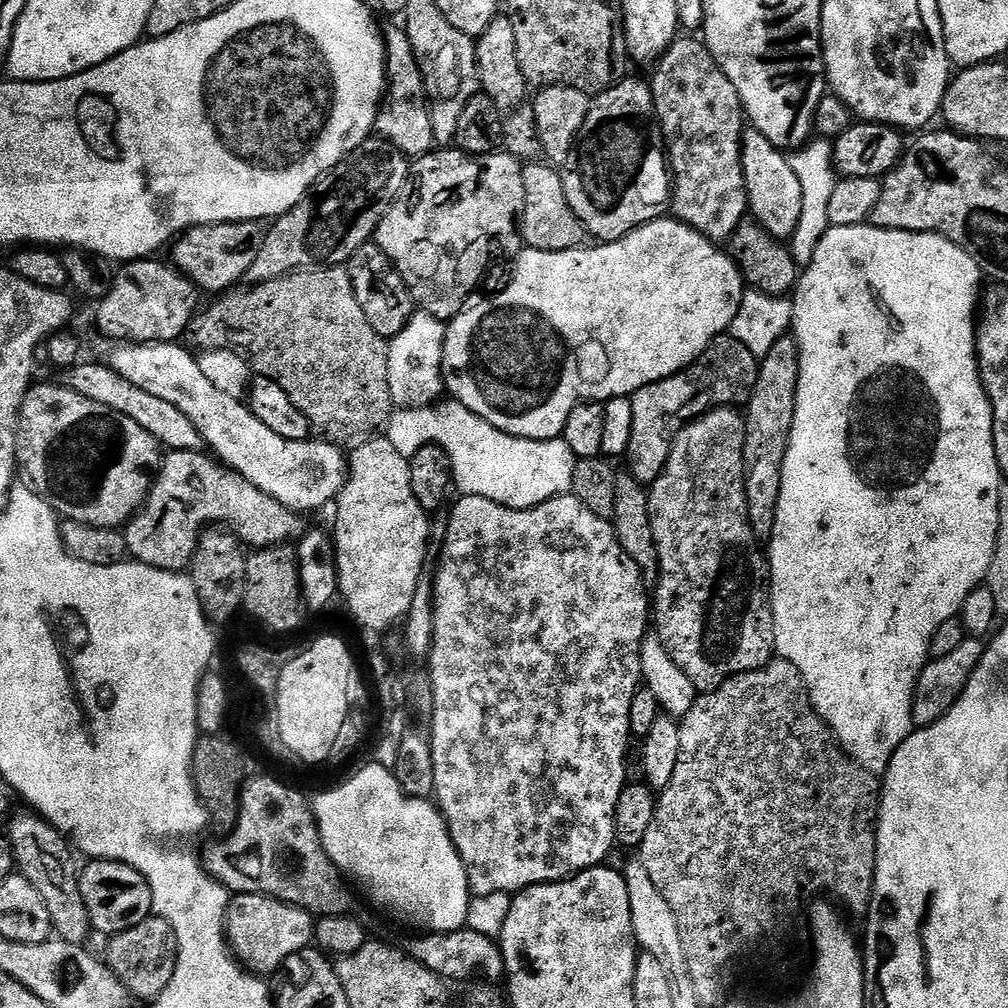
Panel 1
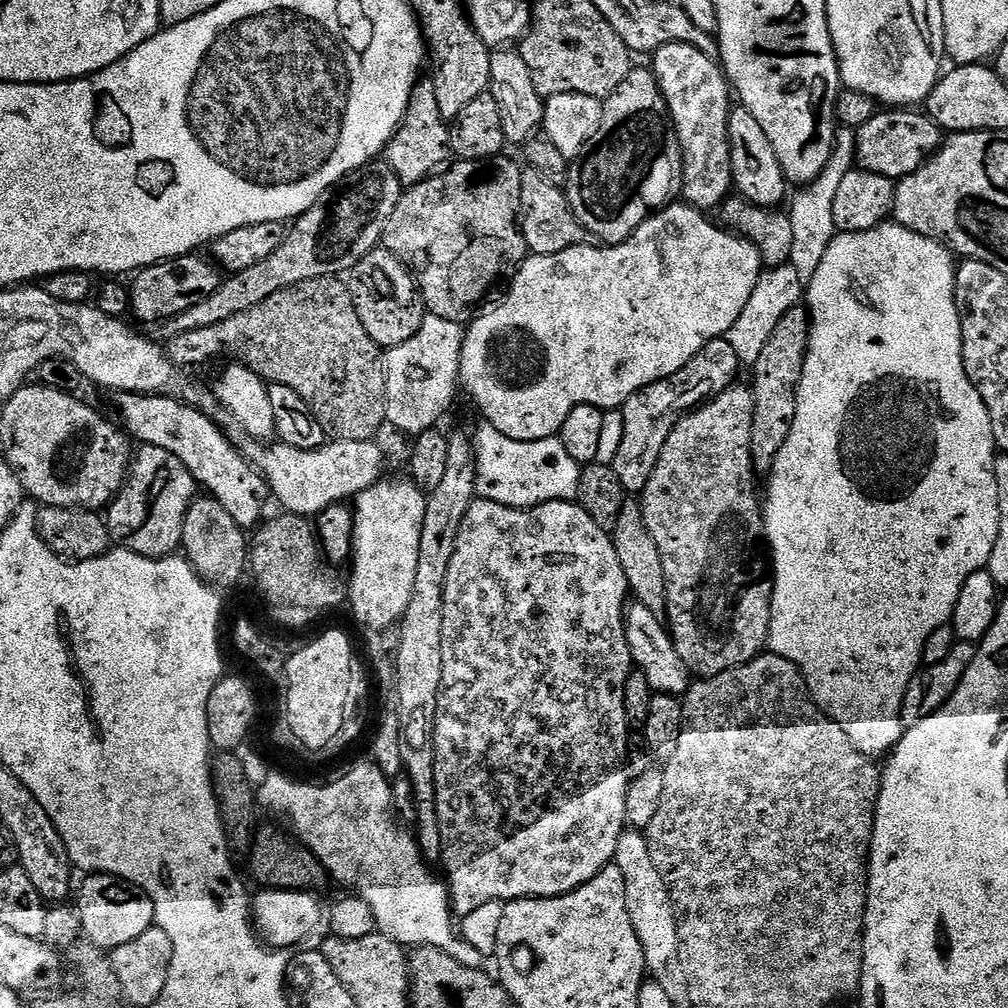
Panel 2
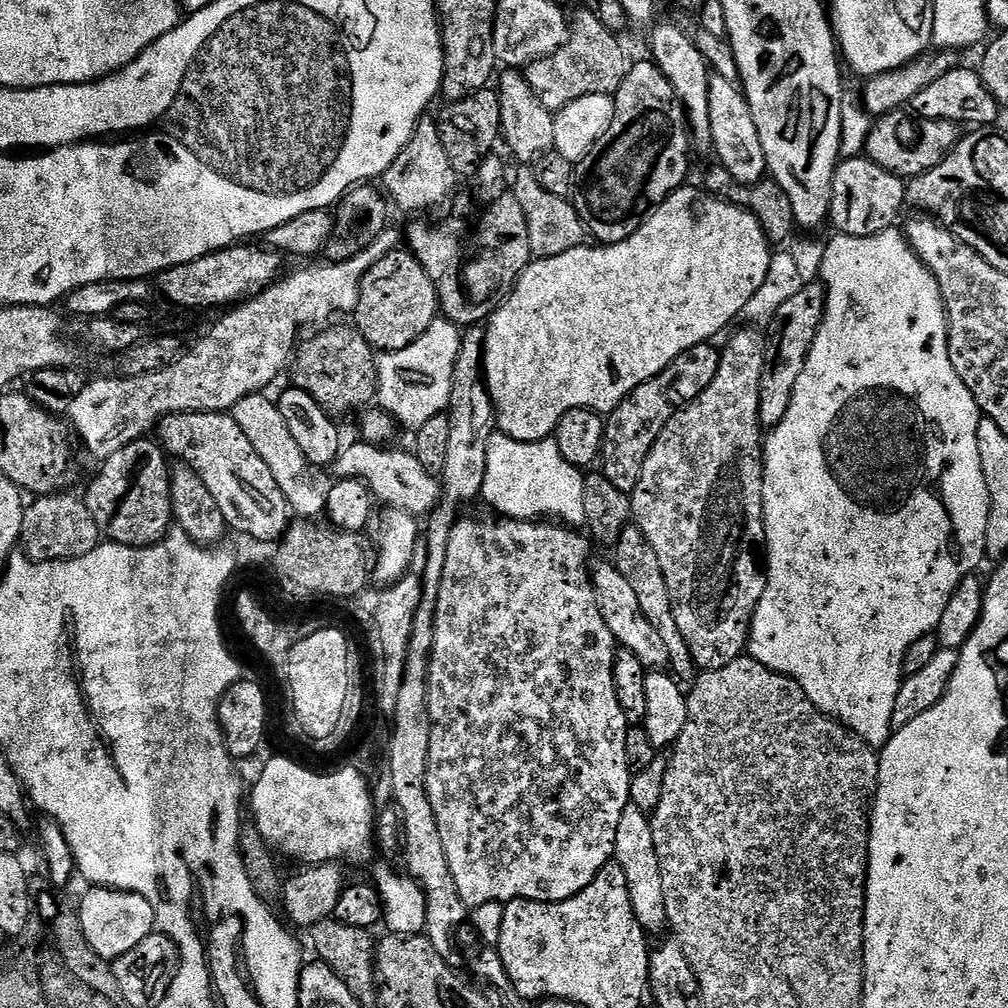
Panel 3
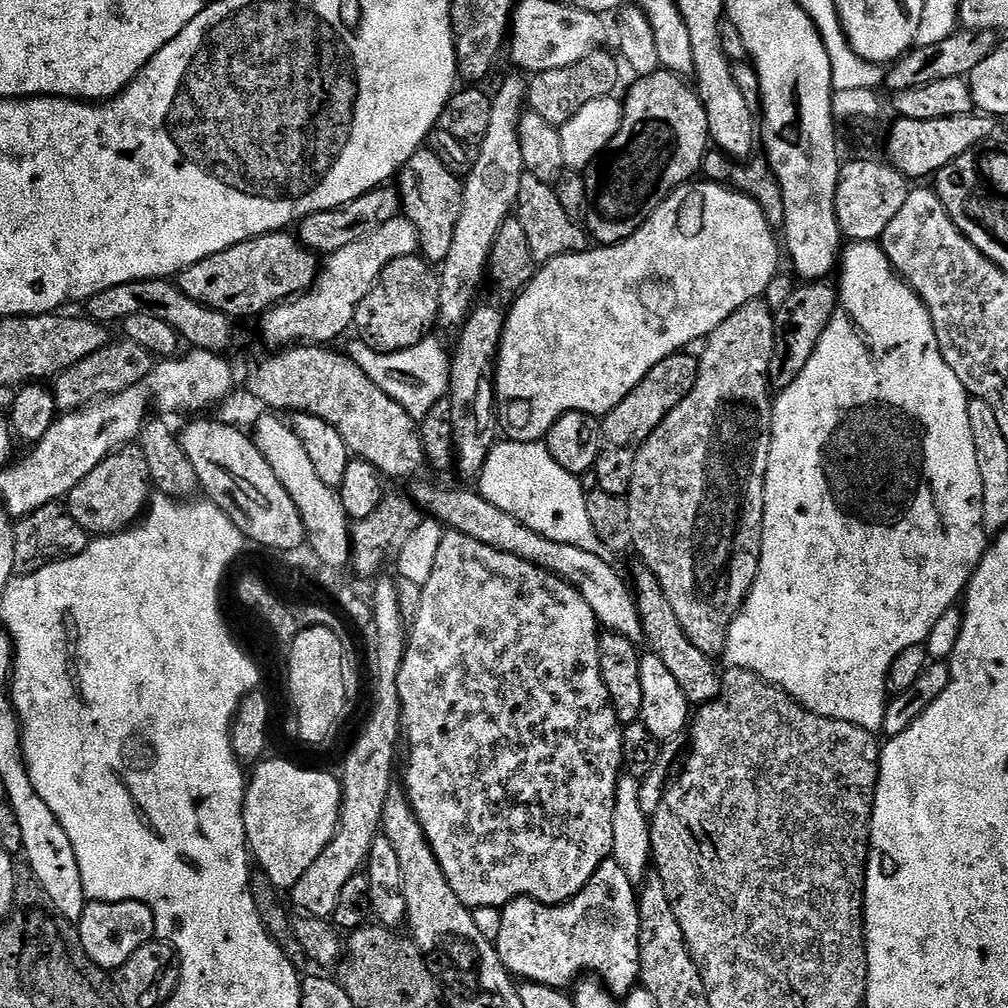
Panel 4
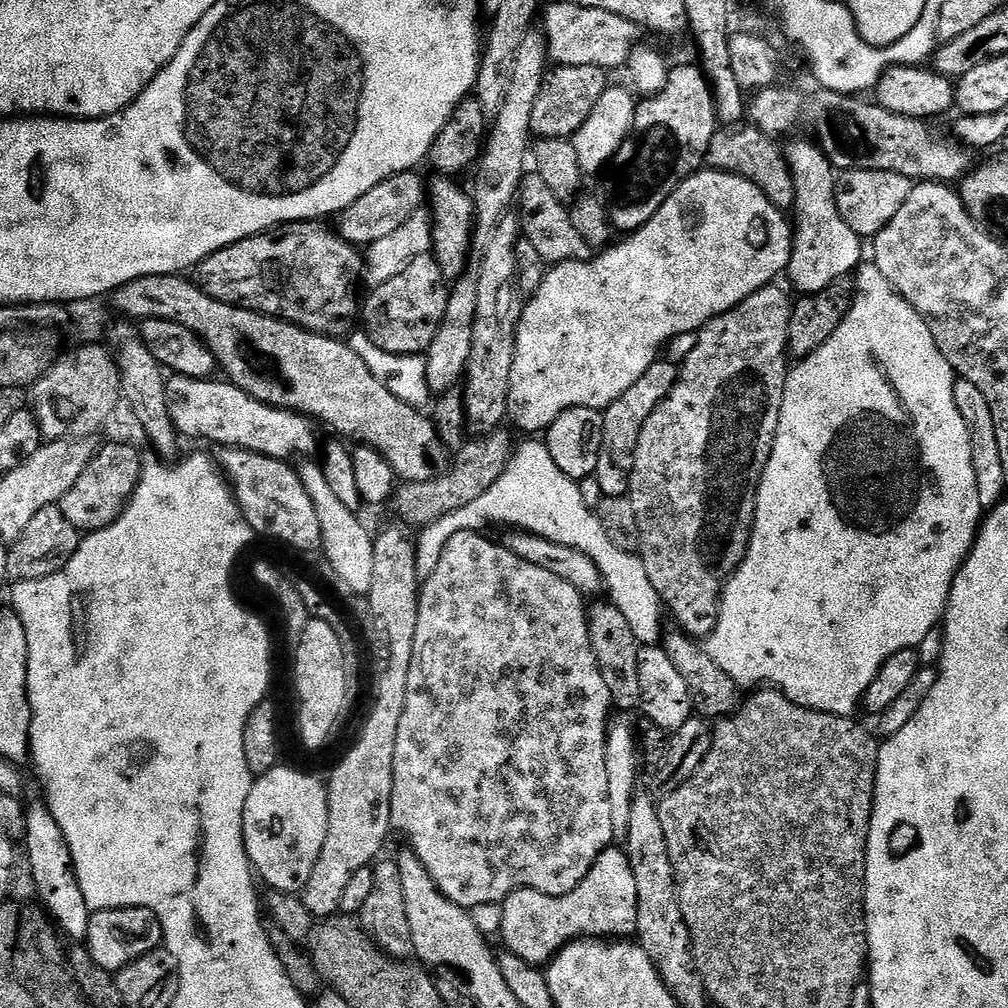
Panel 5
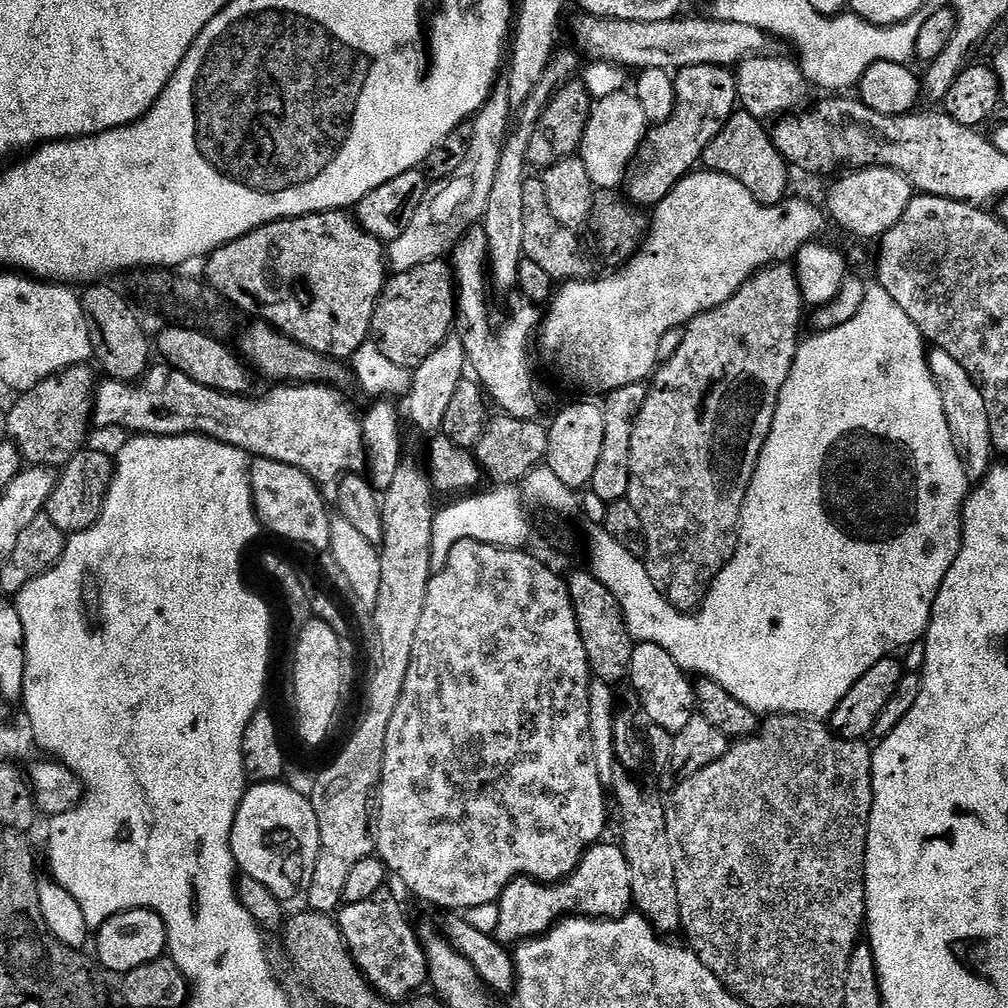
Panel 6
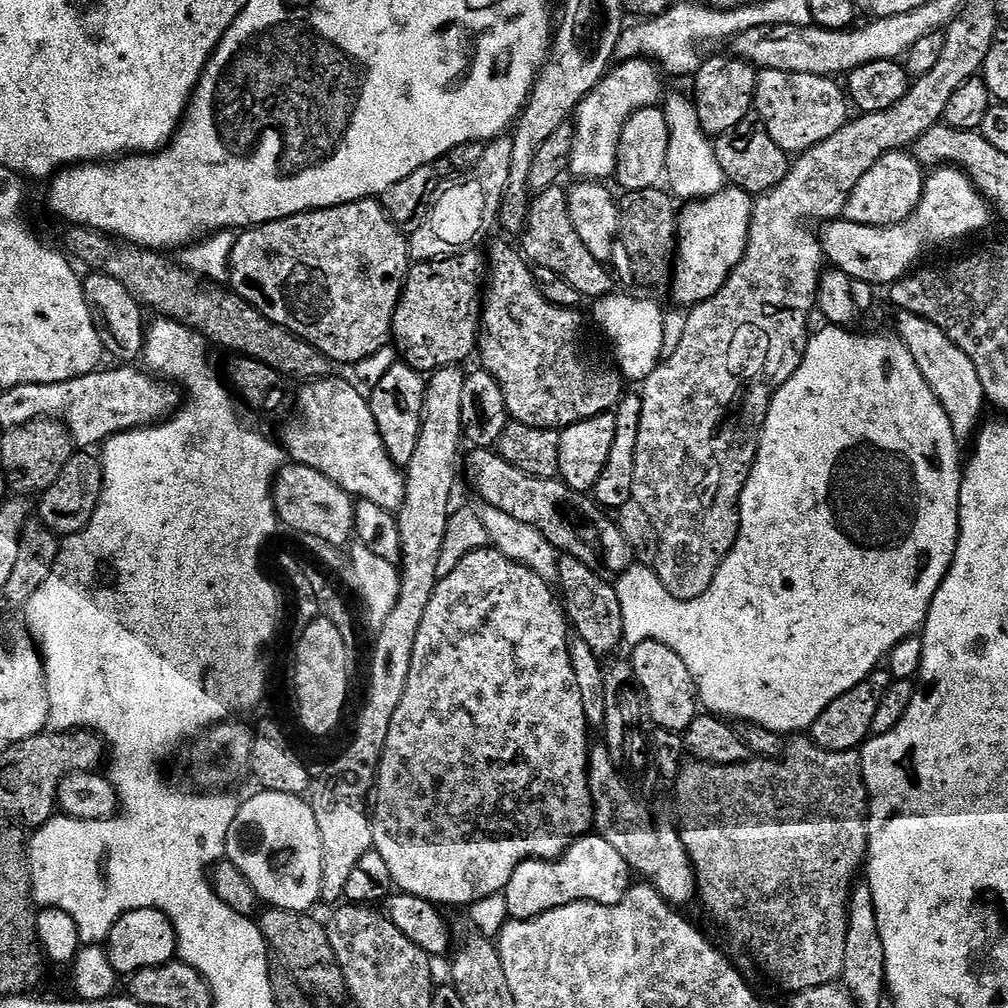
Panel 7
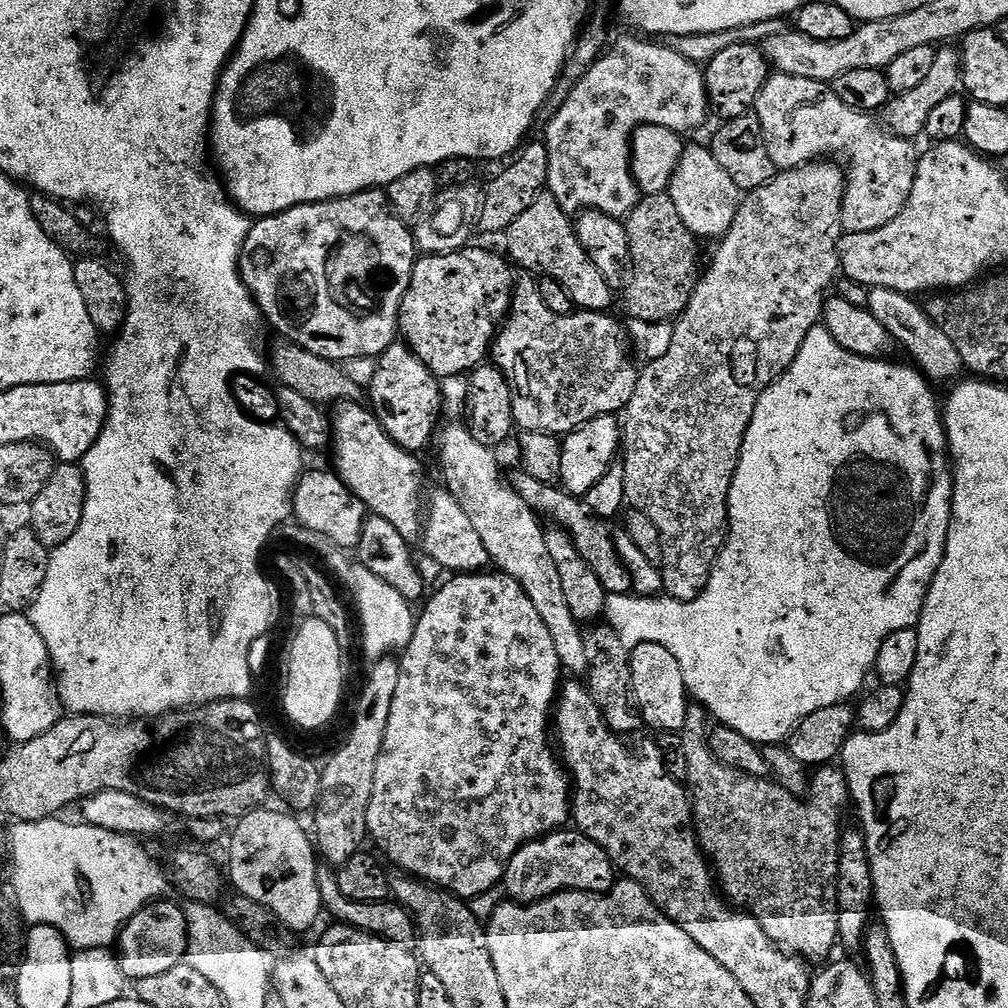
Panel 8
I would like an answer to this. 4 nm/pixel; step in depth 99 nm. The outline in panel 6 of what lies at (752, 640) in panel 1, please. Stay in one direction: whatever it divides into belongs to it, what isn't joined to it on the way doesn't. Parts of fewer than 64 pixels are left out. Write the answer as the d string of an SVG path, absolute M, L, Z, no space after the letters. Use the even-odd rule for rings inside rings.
M783 263L774 264L770 268L761 268L738 290L738 294L734 294L734 298L722 302L722 306L714 310L703 312L701 316L695 316L683 329L684 337L681 338L676 353L668 361L665 359L651 377L648 397L634 422L634 438L630 450L630 486L626 498L632 503L634 510L638 510L638 518L642 518L642 530L646 534L648 543L646 563L654 586L674 607L679 608L685 614L699 609L708 594L708 587L715 582L718 573L728 565L728 560L736 553L736 543L740 537L740 515L746 498L746 490L754 478L754 470L758 466L762 446L770 434L780 391L792 369L796 350L802 343L800 319L803 318L804 311L806 311L806 305L804 296L800 292L795 267Z

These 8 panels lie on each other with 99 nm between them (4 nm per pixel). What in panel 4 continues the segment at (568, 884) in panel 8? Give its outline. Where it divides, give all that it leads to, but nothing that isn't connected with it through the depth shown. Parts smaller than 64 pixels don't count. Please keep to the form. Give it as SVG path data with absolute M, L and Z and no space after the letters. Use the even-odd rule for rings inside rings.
M611 858L602 862L580 893L563 904L543 904L520 896L505 904L500 917L502 926L494 941L498 958L513 977L524 982L538 982L551 988L567 989L585 974L599 978L604 987L617 998L627 997L640 984L640 935L638 934L638 888L626 878L618 862Z

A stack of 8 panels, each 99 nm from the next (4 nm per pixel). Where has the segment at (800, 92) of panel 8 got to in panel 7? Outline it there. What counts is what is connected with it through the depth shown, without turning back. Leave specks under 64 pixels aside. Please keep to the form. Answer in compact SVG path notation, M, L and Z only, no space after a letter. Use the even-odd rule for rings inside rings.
M757 71L755 115L780 149L789 154L802 153L837 133L849 119L845 93L836 83L835 79L814 74ZM907 151L887 152L880 161L854 186L850 198L844 207L843 219L855 224L865 224L867 228L887 228L889 224L902 222L911 212L916 211L920 201L920 192L924 188L925 169L917 162L916 157Z

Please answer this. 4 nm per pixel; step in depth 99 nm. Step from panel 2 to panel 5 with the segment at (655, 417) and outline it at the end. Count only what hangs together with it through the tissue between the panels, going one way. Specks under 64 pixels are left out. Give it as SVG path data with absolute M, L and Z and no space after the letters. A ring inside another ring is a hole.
M664 359L655 360L650 370L646 370L646 374L642 374L642 378L638 378L638 382L634 382L634 386L630 386L630 390L622 394L622 398L614 401L609 408L603 409L602 454L598 454L598 466L594 473L594 481L596 480L600 487L601 497L628 495L628 483L636 457L636 443L642 434L642 426L646 418L650 418L650 414L654 414L656 407L670 394L670 390L674 390L678 379L677 365Z

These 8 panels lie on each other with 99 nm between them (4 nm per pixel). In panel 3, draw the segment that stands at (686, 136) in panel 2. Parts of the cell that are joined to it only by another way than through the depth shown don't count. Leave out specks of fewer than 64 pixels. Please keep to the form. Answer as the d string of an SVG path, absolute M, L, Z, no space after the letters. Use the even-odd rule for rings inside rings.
M657 23L651 29L653 30L651 59L662 70L662 74L666 74L666 82L674 86L674 94L680 99L680 106L688 117L690 139L695 151L711 153L710 78L713 73L709 69L706 58L702 58L698 46L694 46L694 42L686 35L679 23L659 24Z

